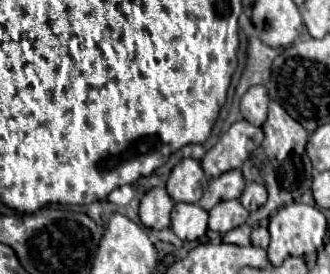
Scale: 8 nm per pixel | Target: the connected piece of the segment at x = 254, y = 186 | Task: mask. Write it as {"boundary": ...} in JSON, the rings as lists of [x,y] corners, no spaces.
{"boundary":[[[247,183],[243,195],[241,195],[241,203],[245,207],[249,207],[249,211],[255,211],[259,207],[263,207],[267,203],[267,189],[259,183]]]}

